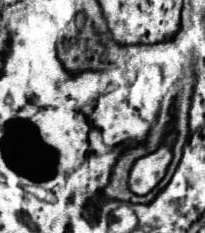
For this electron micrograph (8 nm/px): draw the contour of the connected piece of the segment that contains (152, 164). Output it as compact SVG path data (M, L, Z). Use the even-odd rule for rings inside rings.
M169 135L167 137L167 145L161 147L159 151L139 159L133 169L131 169L131 175L129 175L129 187L133 193L137 195L145 195L149 193L165 175L167 171L167 165L171 161L171 145L175 141L175 135Z

